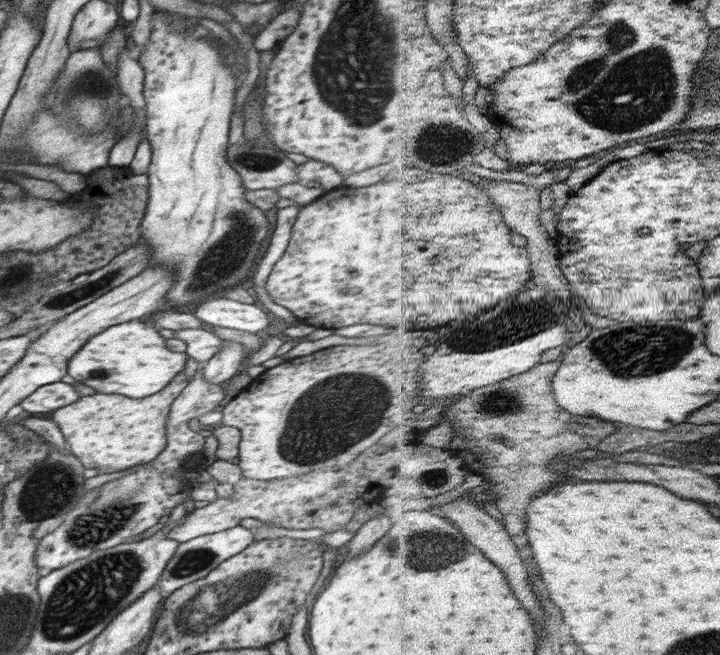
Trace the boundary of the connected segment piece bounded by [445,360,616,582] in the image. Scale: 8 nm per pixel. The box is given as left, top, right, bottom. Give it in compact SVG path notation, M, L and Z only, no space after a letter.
M562 360L556 362L540 363L529 373L522 373L503 382L484 387L474 391L473 394L462 396L447 409L445 419L453 422L456 436L448 451L456 457L462 457L473 474L482 475L492 483L492 489L498 494L498 509L505 516L505 525L516 544L520 546L520 552L524 560L532 566L532 580L536 582L538 564L534 562L534 550L528 540L528 506L546 490L552 488L556 480L562 480L565 476L563 460L570 458L571 454L596 448L604 438L608 438L616 428L612 430L612 422L600 420L600 418L584 418L568 412L562 408L555 393L554 376L558 374Z

